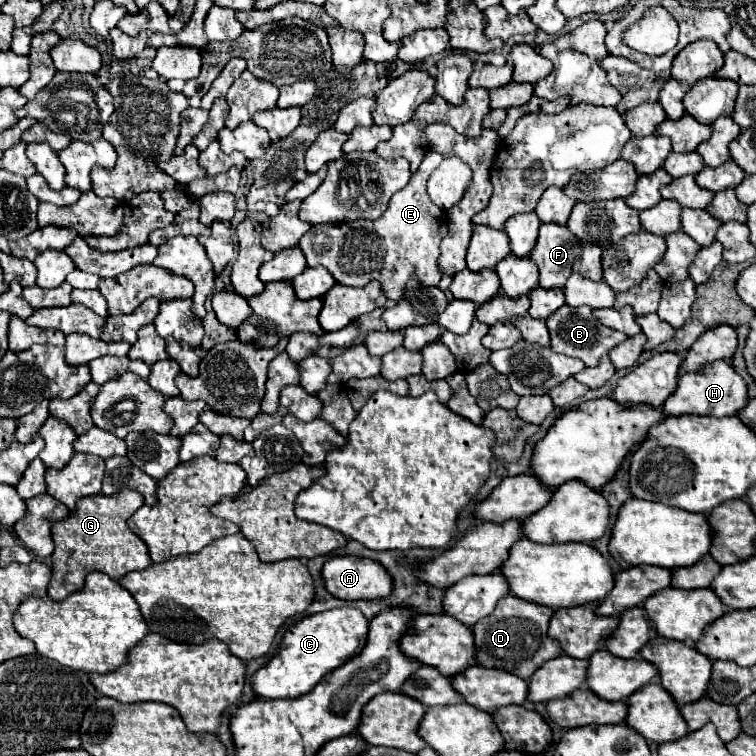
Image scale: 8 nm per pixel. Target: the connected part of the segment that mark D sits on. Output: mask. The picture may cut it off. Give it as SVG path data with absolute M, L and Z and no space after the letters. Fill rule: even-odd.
M505 595L497 603L495 611L489 617L479 619L471 629L475 639L477 665L489 669L503 669L507 673L515 673L521 679L529 679L535 669L539 669L545 661L561 655L559 643L547 635L551 615L553 611L549 607Z

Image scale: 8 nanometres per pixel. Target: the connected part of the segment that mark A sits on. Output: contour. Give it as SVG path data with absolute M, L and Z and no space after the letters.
M335 555L321 569L325 589L337 599L379 599L393 587L391 575L373 559Z

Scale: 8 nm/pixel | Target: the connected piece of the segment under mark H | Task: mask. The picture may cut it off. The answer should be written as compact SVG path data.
M713 361L699 371L683 373L677 379L675 393L663 403L663 413L667 415L715 415L715 417L727 417L737 415L739 407L747 403L747 387L741 375L731 367L727 361Z

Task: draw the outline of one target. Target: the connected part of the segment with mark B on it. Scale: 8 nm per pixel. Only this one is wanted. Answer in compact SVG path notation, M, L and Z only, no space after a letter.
M563 305L559 311L555 311L553 315L547 317L547 329L551 333L551 349L555 353L563 353L563 355L569 355L569 357L577 357L581 359L587 367L595 367L601 359L601 355L609 353L615 345L619 345L621 341L627 339L625 333L619 333L615 329L609 329L605 325L601 325L593 313L593 309L589 307L579 307L579 309L573 309L573 307L567 307Z

